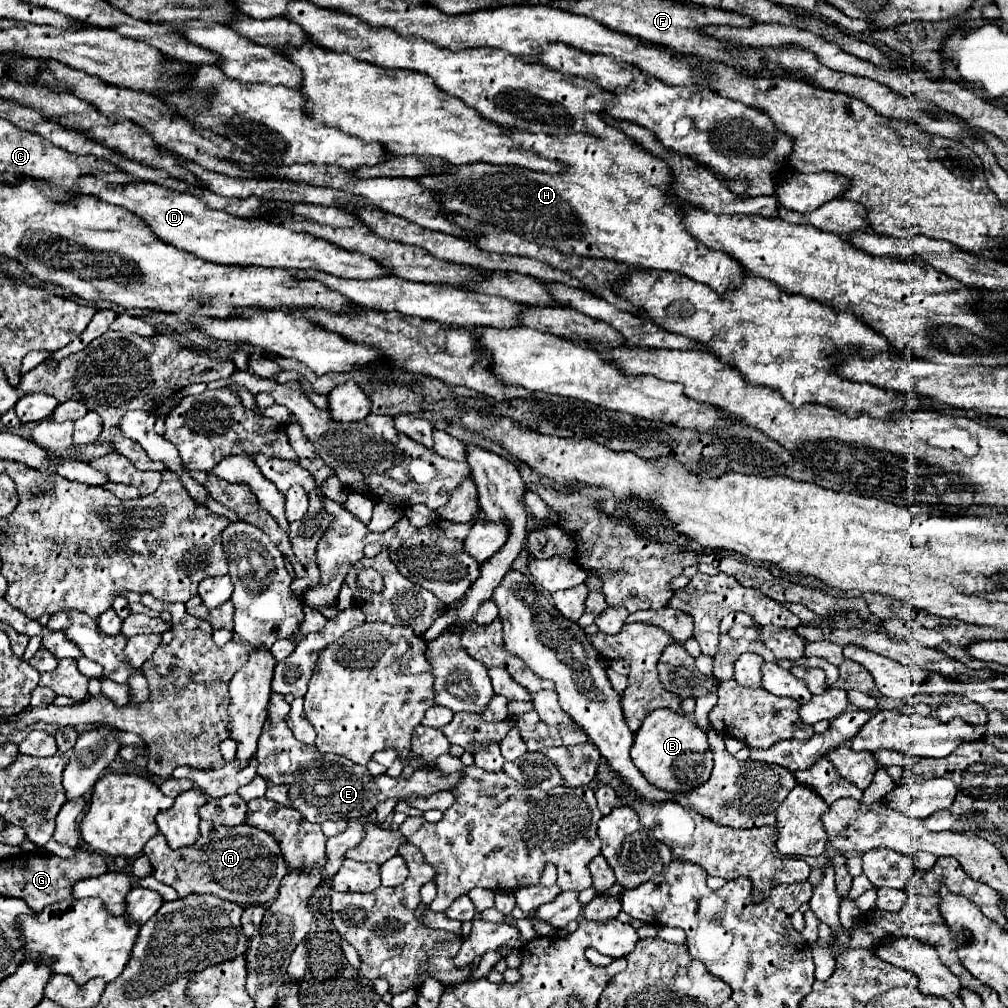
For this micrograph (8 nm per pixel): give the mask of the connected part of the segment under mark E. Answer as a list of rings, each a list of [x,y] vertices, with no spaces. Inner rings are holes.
[[[273,694],[267,706],[267,718],[271,720],[271,726],[267,732],[259,738],[259,750],[257,760],[259,768],[257,774],[263,778],[269,778],[275,784],[287,784],[289,786],[289,798],[307,820],[311,822],[325,822],[325,820],[359,820],[369,816],[379,802],[385,798],[401,798],[405,800],[411,794],[429,796],[441,790],[451,790],[457,786],[463,778],[463,774],[439,774],[439,770],[417,770],[409,780],[405,778],[373,778],[367,770],[367,766],[353,764],[347,758],[339,756],[323,756],[315,746],[307,746],[299,742],[293,732],[289,730],[285,718],[289,714],[289,704],[283,700],[281,694]]]

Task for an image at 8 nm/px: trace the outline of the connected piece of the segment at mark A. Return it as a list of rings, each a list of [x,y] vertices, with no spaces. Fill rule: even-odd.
[[[201,822],[201,832],[195,846],[173,850],[165,842],[163,834],[153,836],[143,854],[153,864],[153,876],[169,886],[173,886],[179,896],[189,894],[213,894],[223,900],[237,902],[239,906],[265,904],[277,896],[281,878],[287,874],[287,864],[279,842],[265,830],[253,826],[215,826],[211,822]]]

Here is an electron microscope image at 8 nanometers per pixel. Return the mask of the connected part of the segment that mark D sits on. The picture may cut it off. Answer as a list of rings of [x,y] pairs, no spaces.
[[[83,176],[77,182],[83,194],[91,194],[103,202],[119,204],[139,218],[143,218],[149,228],[167,244],[173,244],[179,250],[191,252],[207,262],[227,264],[227,266],[263,266],[263,268],[287,268],[287,270],[319,270],[337,278],[355,278],[355,280],[373,280],[389,276],[391,270],[375,264],[367,254],[349,252],[341,246],[315,238],[307,232],[289,230],[277,222],[267,220],[245,220],[231,216],[225,210],[209,208],[201,198],[193,194],[183,194],[169,190],[159,184],[137,182],[127,186],[113,186],[95,176]]]

